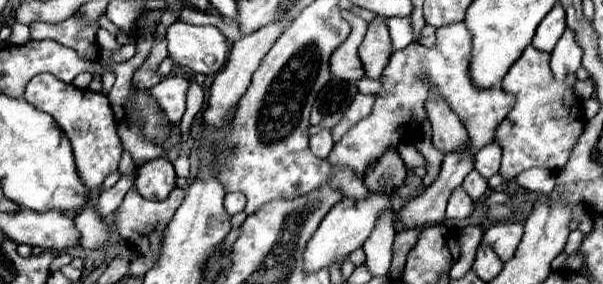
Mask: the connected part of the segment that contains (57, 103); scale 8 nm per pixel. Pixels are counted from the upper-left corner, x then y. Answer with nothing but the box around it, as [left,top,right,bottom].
[25,73,121,189]

